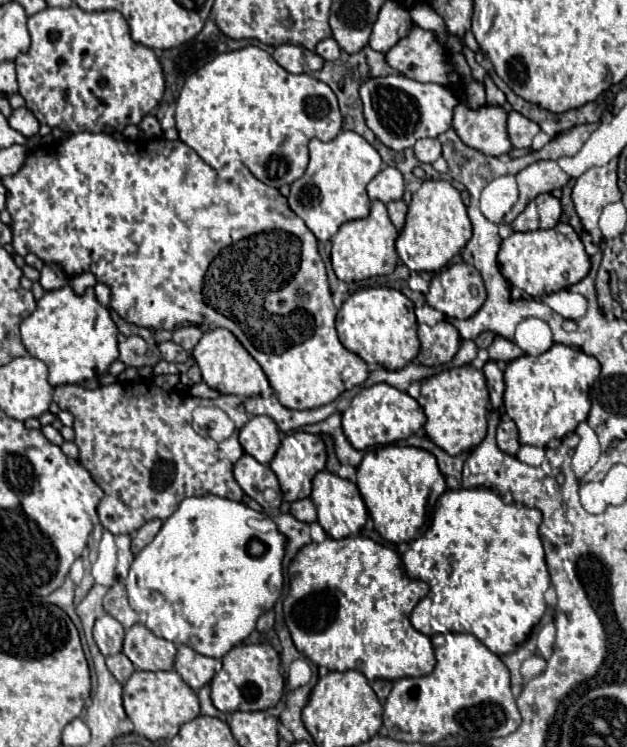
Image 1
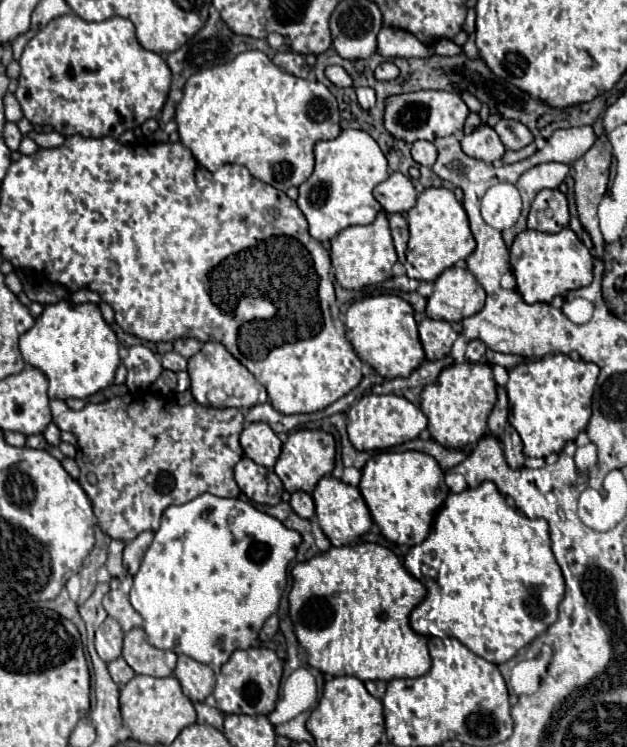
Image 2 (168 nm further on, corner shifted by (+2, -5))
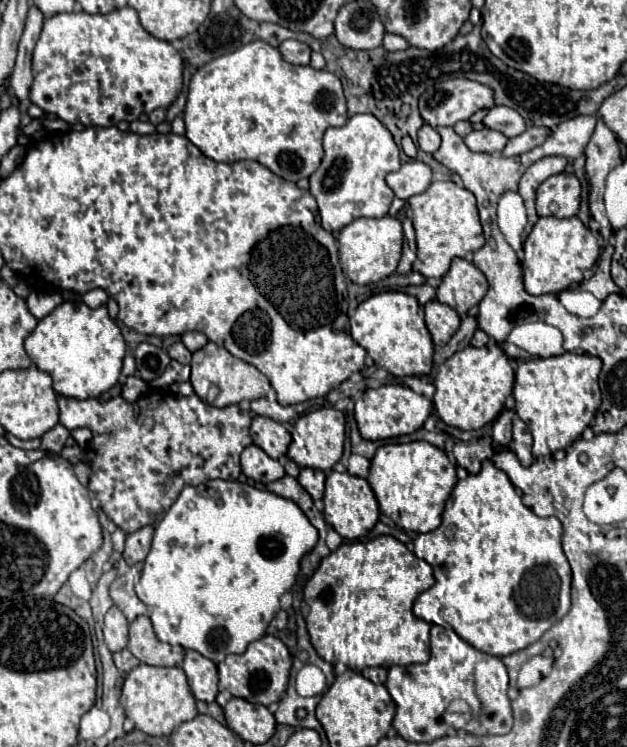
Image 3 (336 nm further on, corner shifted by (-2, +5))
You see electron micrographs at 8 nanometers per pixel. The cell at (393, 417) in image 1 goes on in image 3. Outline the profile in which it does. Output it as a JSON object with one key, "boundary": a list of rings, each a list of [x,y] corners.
{"boundary":[[[385,384],[379,388],[369,388],[355,402],[355,420],[365,440],[387,440],[403,434],[413,434],[423,426],[423,422],[431,412],[433,412],[433,402],[429,398],[401,384]]]}

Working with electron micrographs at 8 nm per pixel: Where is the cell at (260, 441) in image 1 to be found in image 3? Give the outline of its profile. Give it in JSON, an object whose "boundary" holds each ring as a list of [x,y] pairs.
{"boundary":[[[267,416],[253,418],[251,438],[253,438],[253,444],[259,446],[261,450],[265,450],[271,458],[283,456],[291,442],[291,434],[285,430],[285,426]]]}

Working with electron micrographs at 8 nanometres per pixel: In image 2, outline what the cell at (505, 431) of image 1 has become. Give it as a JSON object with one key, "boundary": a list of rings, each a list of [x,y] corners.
{"boundary":[[[511,424],[505,426],[505,432],[501,436],[501,444],[503,444],[503,452],[505,452],[505,458],[507,458],[509,466],[513,470],[523,468],[523,462],[525,462],[523,442],[521,442],[521,436],[517,434],[517,430]]]}

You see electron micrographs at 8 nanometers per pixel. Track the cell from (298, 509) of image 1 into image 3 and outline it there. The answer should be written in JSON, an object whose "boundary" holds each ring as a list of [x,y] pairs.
{"boundary":[[[303,468],[299,474],[299,484],[311,494],[313,500],[321,500],[323,498],[323,482],[325,482],[325,472],[319,470],[311,470],[311,468]]]}

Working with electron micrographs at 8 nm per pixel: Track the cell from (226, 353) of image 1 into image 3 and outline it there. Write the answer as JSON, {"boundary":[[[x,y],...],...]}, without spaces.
{"boundary":[[[207,342],[201,350],[193,352],[193,360],[191,360],[191,386],[201,400],[205,400],[211,384],[217,384],[221,390],[217,400],[213,402],[213,406],[219,406],[219,408],[239,404],[243,400],[251,402],[251,400],[263,398],[271,390],[271,384],[269,384],[265,374],[261,374],[255,366],[235,358],[231,352],[225,350],[225,346],[219,346],[215,342]]]}

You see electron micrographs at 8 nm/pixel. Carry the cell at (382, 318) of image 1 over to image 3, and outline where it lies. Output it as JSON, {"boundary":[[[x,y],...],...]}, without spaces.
{"boundary":[[[379,292],[361,302],[351,316],[351,336],[365,348],[377,366],[397,378],[423,376],[433,364],[433,342],[423,320],[423,306],[405,292]]]}

